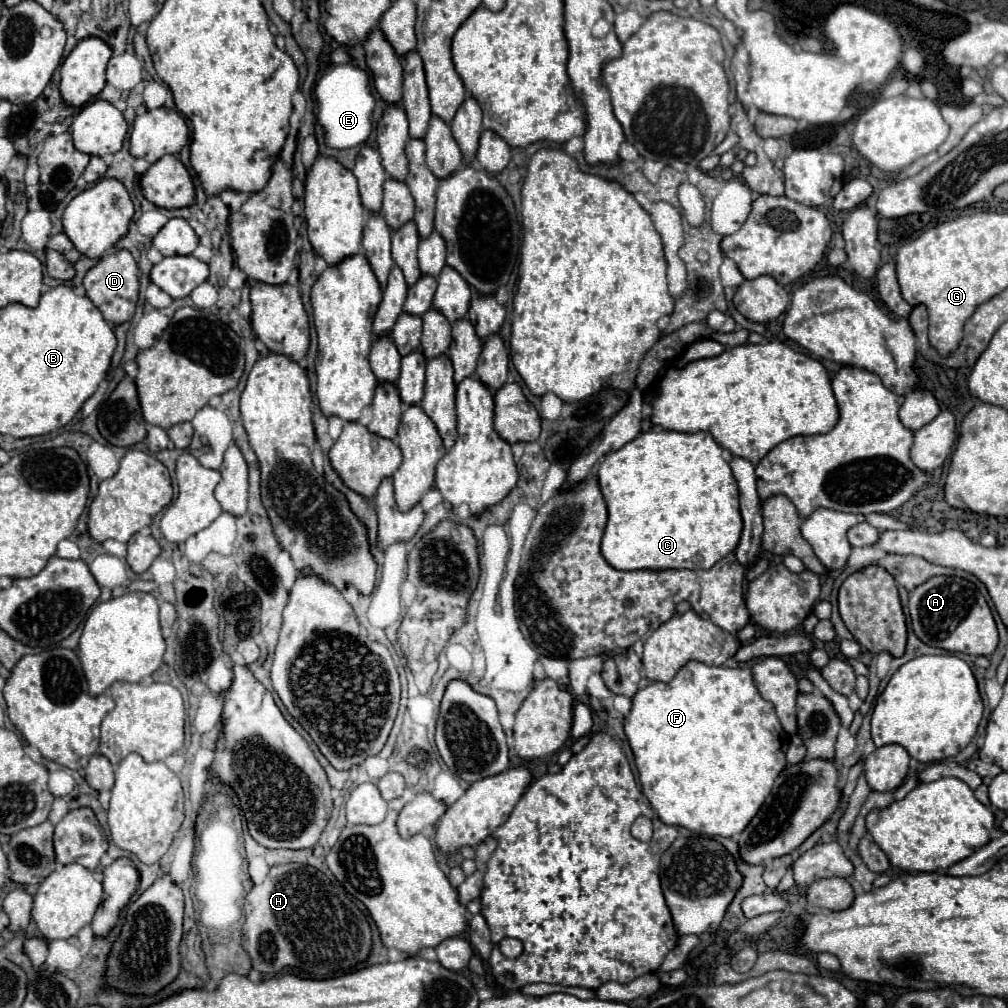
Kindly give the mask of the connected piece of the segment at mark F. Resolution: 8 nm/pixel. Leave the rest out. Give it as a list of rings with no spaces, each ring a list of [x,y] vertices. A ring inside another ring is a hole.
[[[689,661],[671,683],[649,683],[647,687],[639,689],[633,697],[631,713],[625,717],[625,735],[633,749],[634,763],[639,771],[639,781],[641,781],[643,793],[649,799],[651,807],[657,811],[659,819],[665,825],[685,827],[685,829],[701,833],[701,835],[719,835],[719,837],[739,835],[749,825],[749,821],[755,817],[757,809],[761,807],[765,797],[771,793],[773,781],[785,769],[785,749],[789,743],[789,737],[785,735],[785,731],[775,715],[775,707],[769,701],[765,701],[761,697],[761,693],[757,691],[757,687],[753,683],[753,673],[749,667],[735,667],[735,669],[709,667],[699,661]]]

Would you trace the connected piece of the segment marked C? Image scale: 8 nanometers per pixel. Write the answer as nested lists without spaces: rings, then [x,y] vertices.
[[[651,429],[602,459],[597,479],[608,511],[601,553],[615,569],[711,569],[739,543],[743,521],[739,515],[737,481],[711,433]]]

